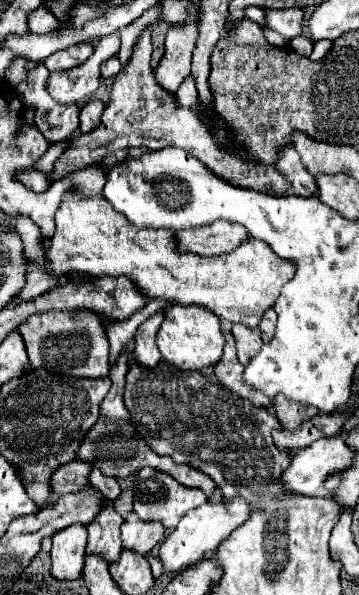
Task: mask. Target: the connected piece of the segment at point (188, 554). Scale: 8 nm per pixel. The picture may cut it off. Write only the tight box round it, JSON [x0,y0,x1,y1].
[160,498,252,574]

